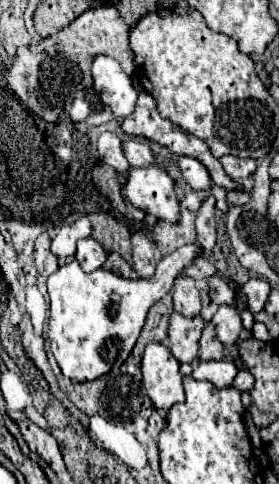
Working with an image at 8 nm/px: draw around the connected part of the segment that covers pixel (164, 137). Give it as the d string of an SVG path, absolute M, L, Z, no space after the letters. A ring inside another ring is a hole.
M141 92L141 94L139 94L137 106L135 106L133 114L129 114L129 116L121 122L121 130L123 130L125 134L129 134L129 136L143 136L143 138L153 140L153 142L157 142L157 144L161 144L161 146L167 146L167 148L169 148L173 154L177 154L177 156L193 156L193 158L197 158L199 162L203 162L203 164L207 166L207 170L209 170L209 174L211 174L211 180L213 180L217 186L223 186L225 190L237 190L237 188L239 188L239 184L237 184L231 176L225 174L225 170L221 168L221 162L209 152L209 146L207 146L203 140L199 140L199 138L187 134L185 130L181 130L177 124L165 120L165 118L159 114L153 96L147 94L147 92Z

